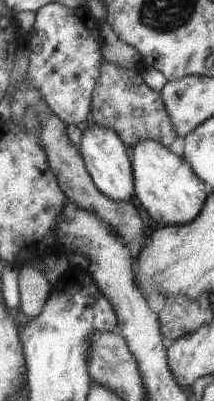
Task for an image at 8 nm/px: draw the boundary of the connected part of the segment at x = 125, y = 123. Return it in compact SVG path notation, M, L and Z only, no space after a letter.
M103 60L94 92L91 93L91 112L88 117L90 122L112 129L129 149L138 141L145 140L160 143L168 148L177 137L162 95L144 84L142 75L137 72L106 64Z

